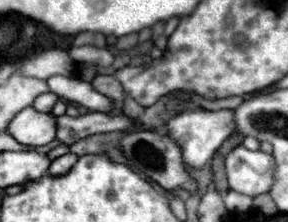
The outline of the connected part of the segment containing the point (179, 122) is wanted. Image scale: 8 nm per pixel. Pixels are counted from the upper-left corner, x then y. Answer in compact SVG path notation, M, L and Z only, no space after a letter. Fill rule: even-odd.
M223 109L223 111L187 111L187 113L179 113L179 115L171 117L163 125L163 129L179 145L179 149L183 153L183 163L187 167L199 169L199 167L205 167L211 161L211 157L215 155L219 145L233 133L235 119L233 119L231 109Z

